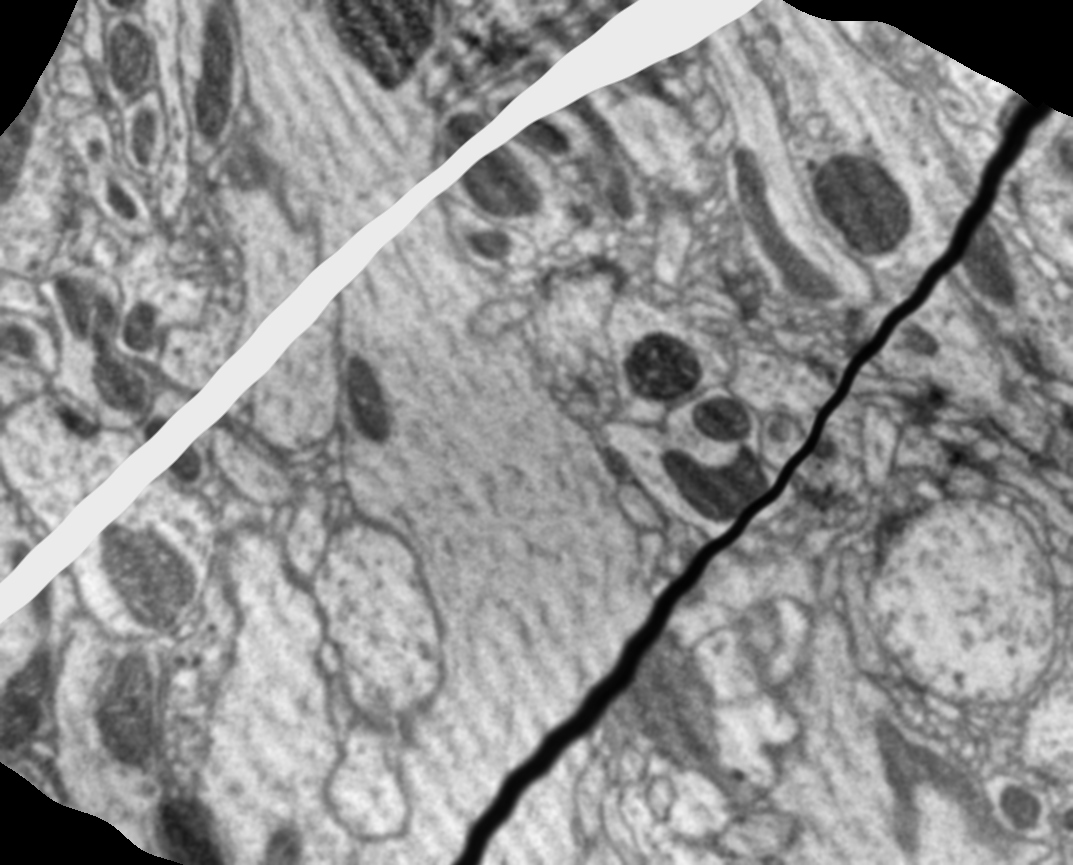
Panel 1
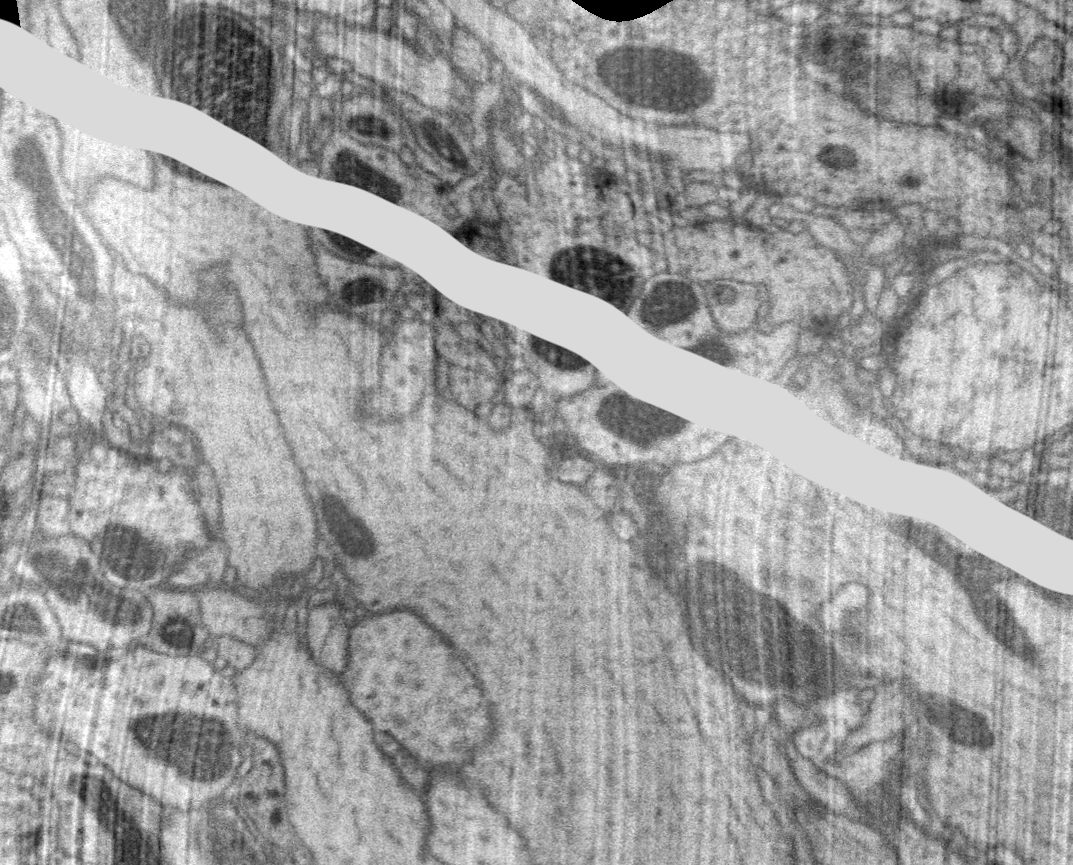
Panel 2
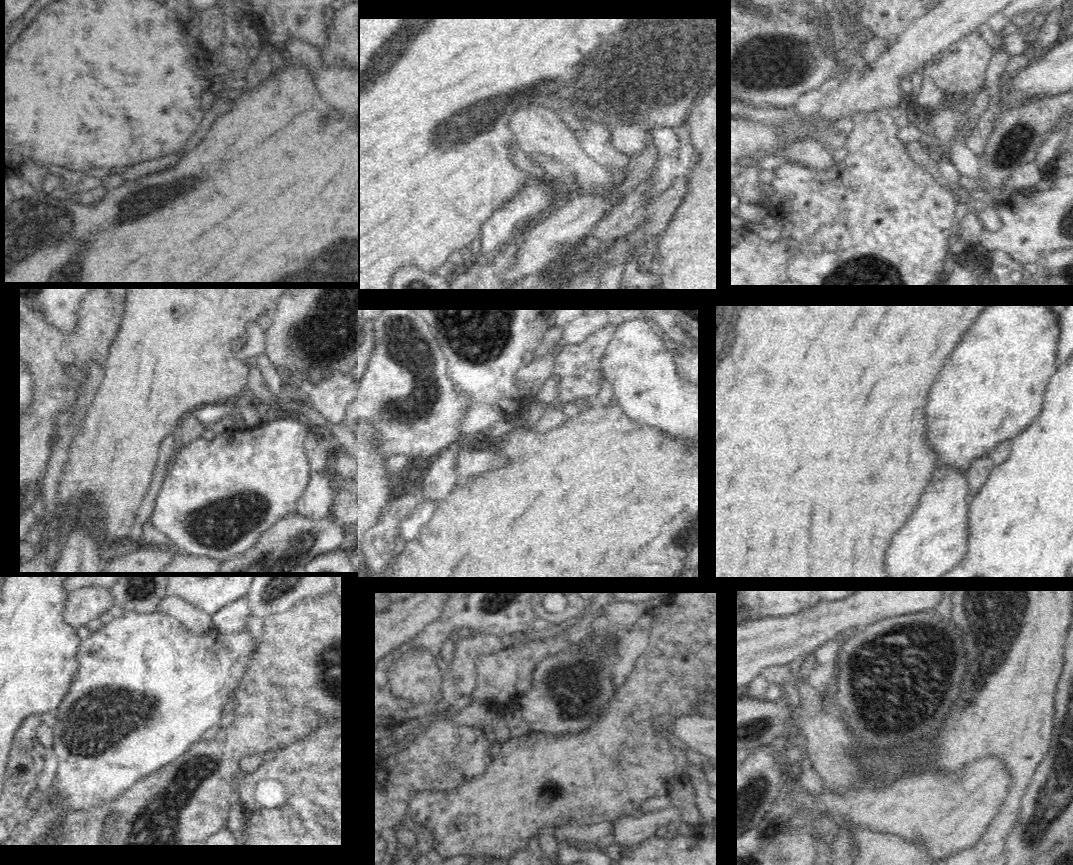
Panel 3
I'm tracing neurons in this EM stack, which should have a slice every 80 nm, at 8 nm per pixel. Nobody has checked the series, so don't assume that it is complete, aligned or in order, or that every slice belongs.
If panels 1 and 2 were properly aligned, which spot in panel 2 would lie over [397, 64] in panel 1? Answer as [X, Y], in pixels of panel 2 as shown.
[268, 128]

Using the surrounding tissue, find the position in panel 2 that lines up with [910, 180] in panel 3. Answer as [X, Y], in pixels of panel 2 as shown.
[530, 175]

